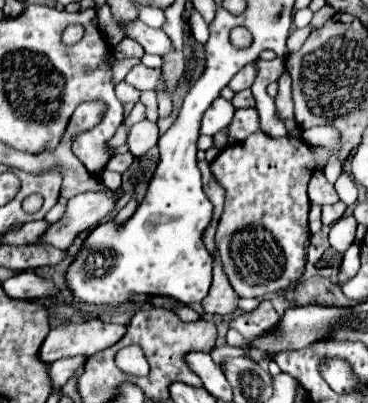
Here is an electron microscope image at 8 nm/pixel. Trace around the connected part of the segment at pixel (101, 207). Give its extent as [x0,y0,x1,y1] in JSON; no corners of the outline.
[38,189,114,249]

